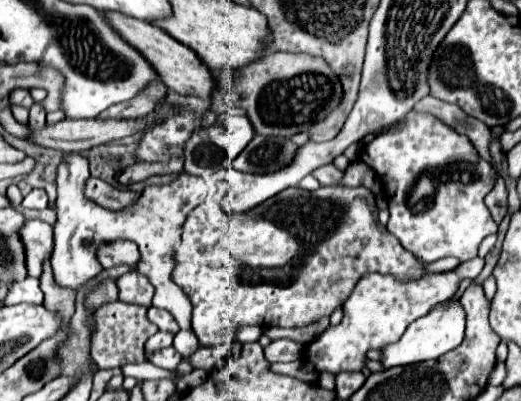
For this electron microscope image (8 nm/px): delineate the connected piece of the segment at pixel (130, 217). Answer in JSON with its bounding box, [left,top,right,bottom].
[51,154,207,330]

